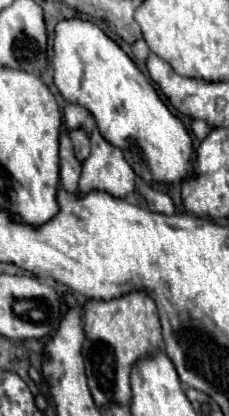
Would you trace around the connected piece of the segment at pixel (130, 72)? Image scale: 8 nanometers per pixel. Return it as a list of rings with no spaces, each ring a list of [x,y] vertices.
[[[70,19],[56,25],[54,35],[54,83],[66,101],[78,103],[94,115],[100,133],[108,143],[120,147],[124,159],[134,169],[134,173],[146,183],[178,185],[188,179],[192,169],[192,137],[184,123],[164,105],[146,75],[134,65],[134,61],[92,21]]]

